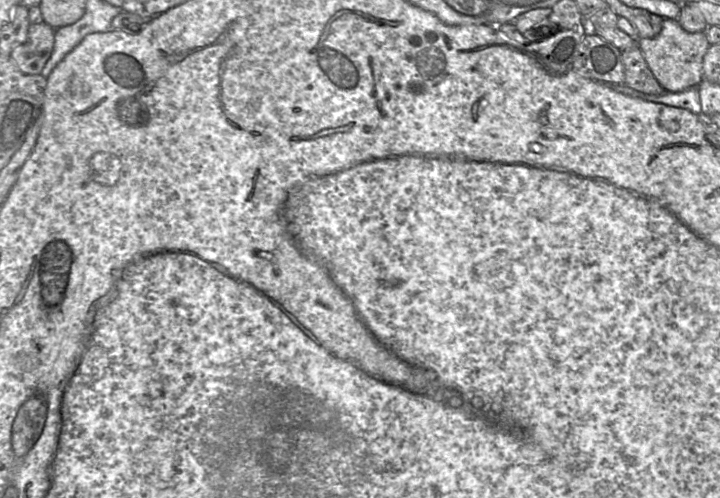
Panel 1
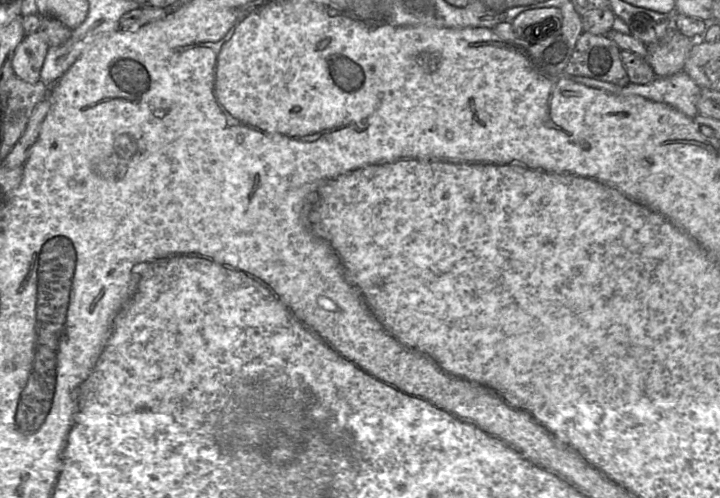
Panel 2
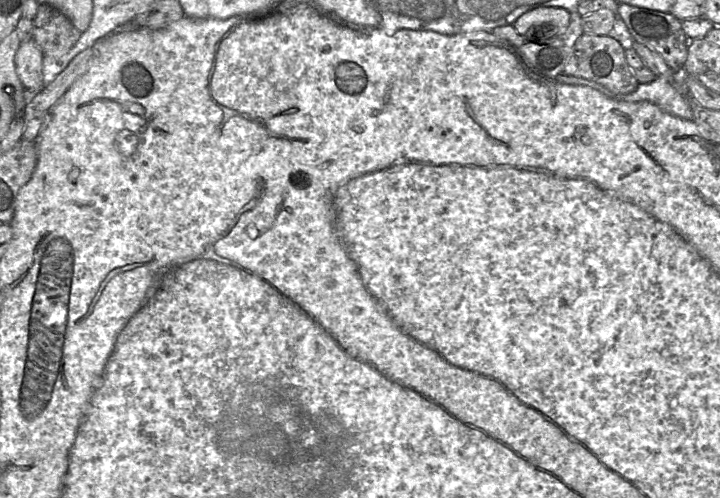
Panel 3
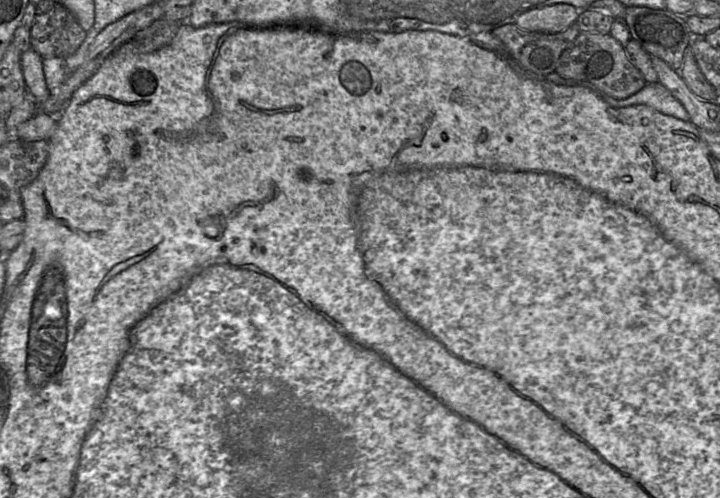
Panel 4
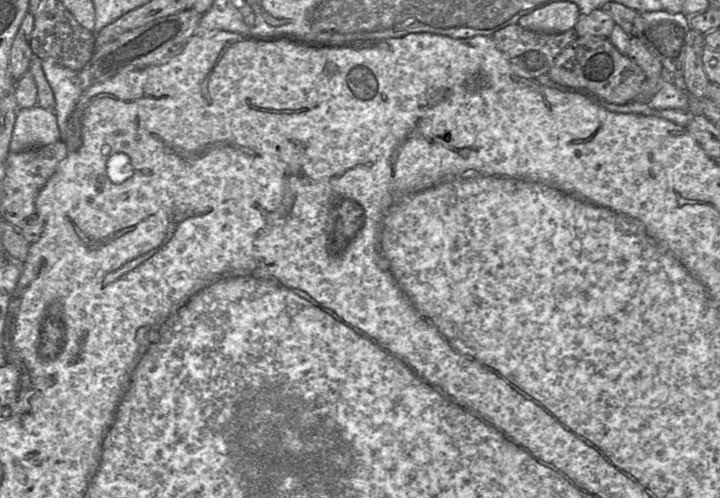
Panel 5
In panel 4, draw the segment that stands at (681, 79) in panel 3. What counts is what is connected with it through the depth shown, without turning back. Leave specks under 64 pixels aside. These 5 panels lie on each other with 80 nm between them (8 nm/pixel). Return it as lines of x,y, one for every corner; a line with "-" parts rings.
556,72
546,75
546,79
557,85
589,88
613,107
646,105
662,114
672,116
683,121
690,121
689,114
684,106
660,82
647,83
637,93
619,100
601,92
588,82
565,79

